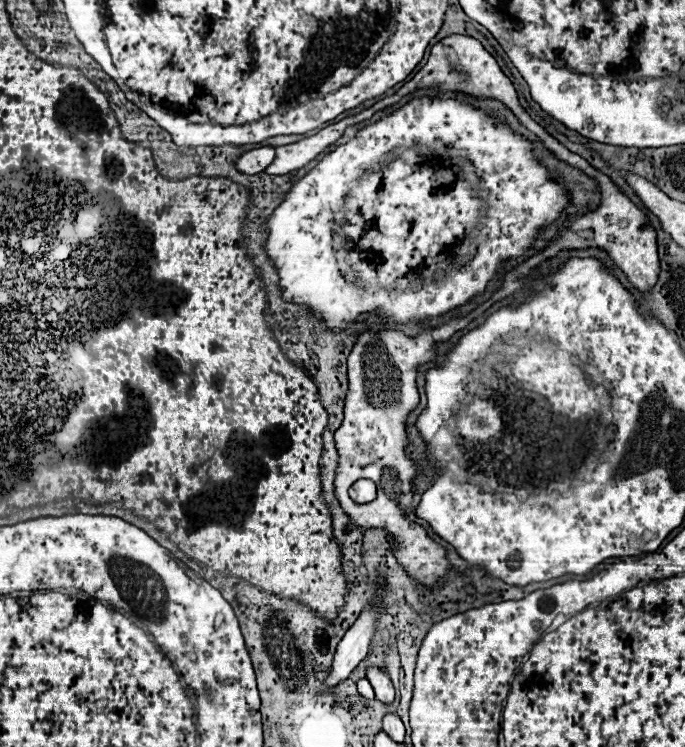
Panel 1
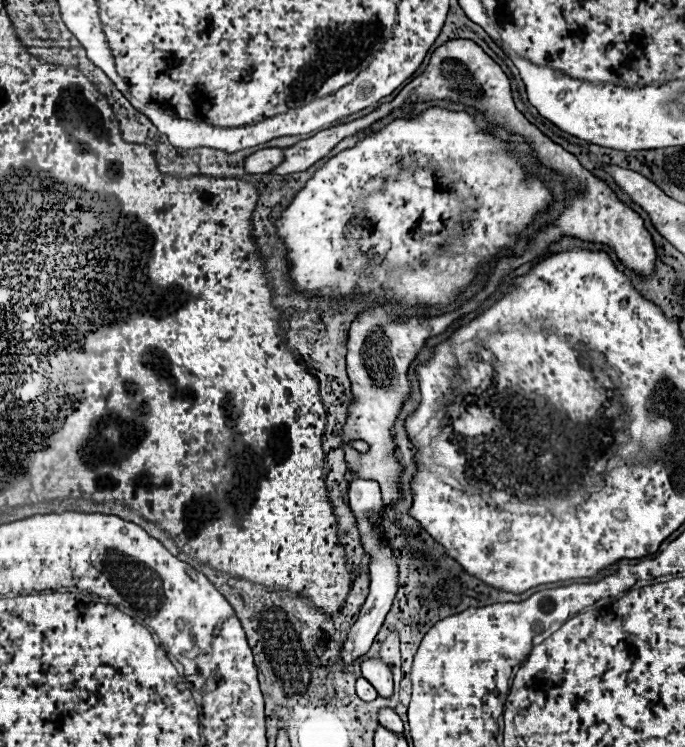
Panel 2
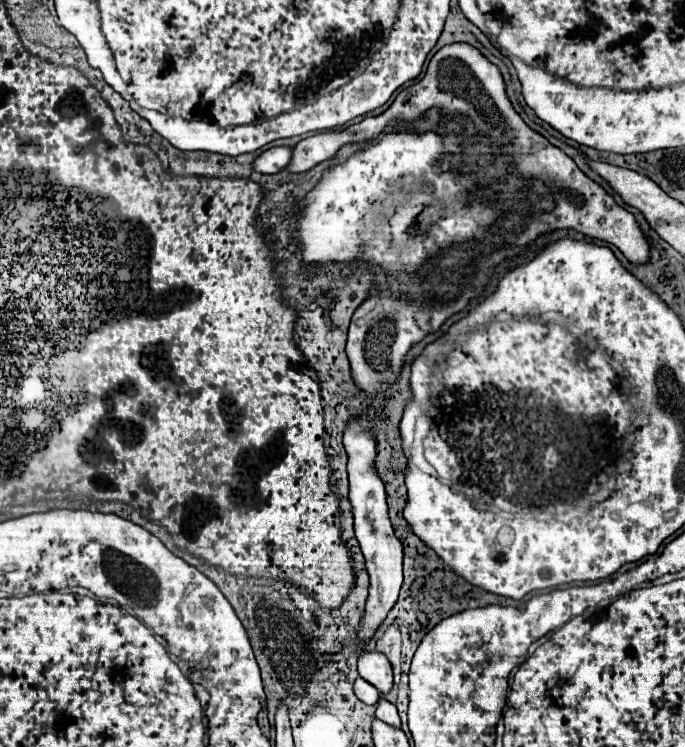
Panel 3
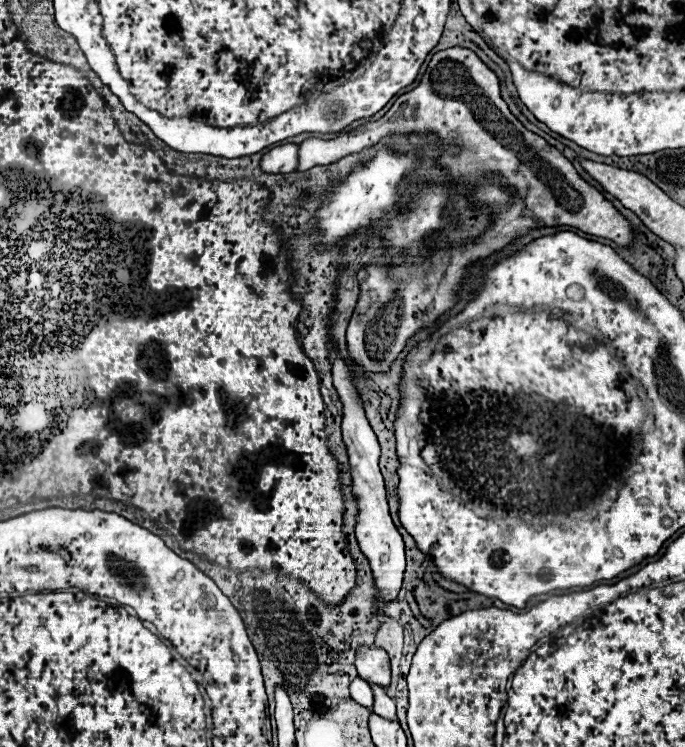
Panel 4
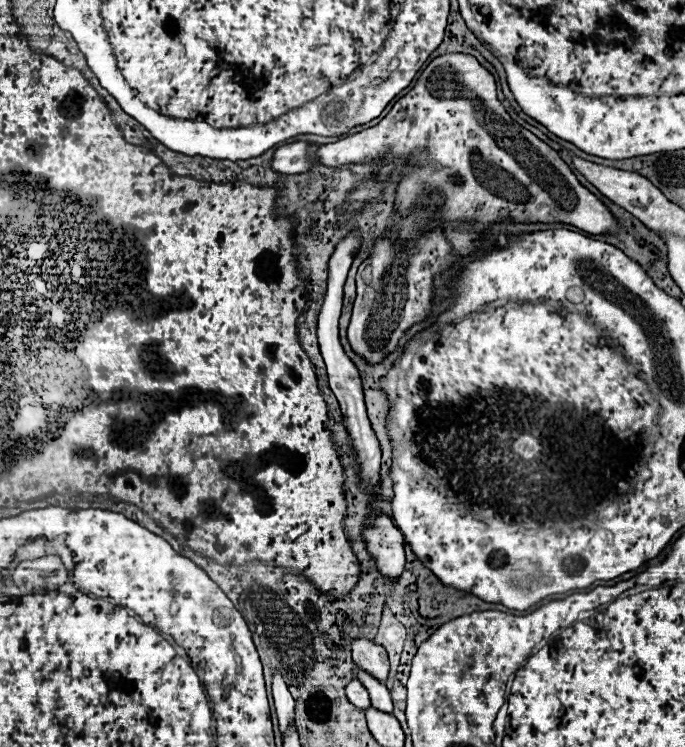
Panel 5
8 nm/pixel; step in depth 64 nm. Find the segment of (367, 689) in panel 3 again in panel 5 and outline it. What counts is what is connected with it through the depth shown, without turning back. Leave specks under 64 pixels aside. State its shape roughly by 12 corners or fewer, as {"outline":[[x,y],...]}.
{"outline":[[360,680],[346,686],[348,700],[358,708],[370,706],[370,694]]}

